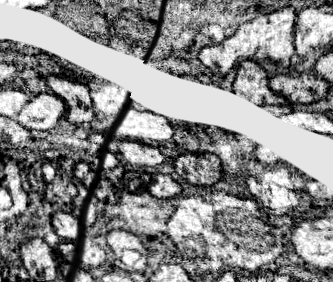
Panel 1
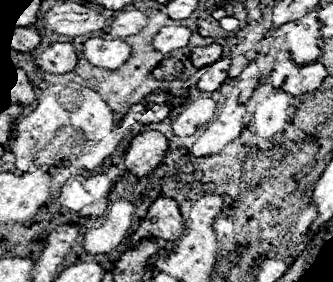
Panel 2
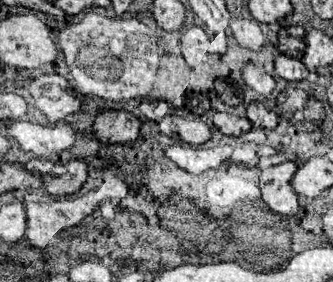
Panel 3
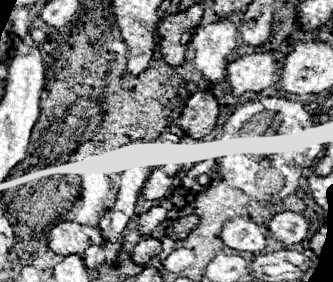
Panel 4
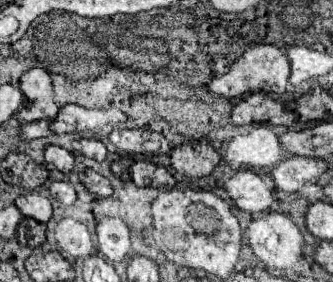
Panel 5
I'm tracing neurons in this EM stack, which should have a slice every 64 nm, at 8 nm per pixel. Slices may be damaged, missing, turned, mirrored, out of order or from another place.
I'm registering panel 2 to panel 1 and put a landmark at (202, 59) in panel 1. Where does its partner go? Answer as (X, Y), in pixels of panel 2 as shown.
(216, 195)

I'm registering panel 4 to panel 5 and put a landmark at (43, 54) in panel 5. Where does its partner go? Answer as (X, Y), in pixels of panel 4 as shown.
(42, 218)

